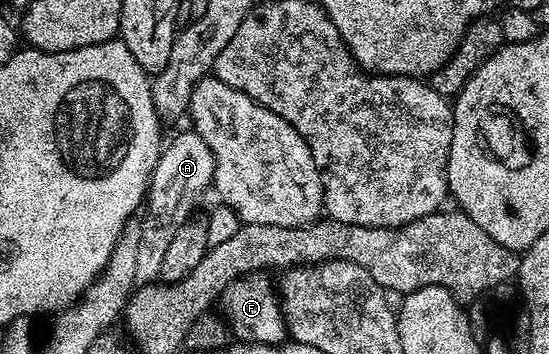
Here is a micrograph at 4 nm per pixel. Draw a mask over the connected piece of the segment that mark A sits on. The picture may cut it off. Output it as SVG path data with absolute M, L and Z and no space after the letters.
M194 130L179 133L160 151L159 160L148 183L145 198L145 216L136 237L136 281L149 284L159 278L161 264L173 238L184 225L190 221L195 206L210 191L214 178L214 156L205 140Z

